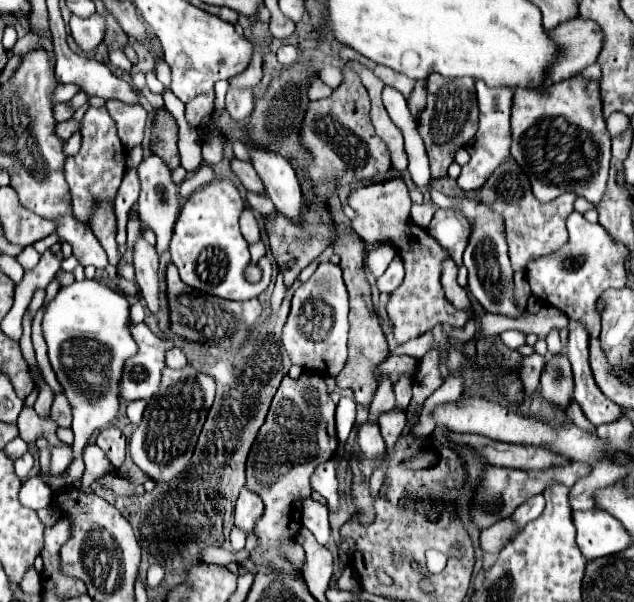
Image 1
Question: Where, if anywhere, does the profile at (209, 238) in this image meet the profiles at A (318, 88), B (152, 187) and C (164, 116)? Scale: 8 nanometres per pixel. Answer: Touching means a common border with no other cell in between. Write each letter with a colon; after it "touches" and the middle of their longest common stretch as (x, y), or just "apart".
A: apart
B: touches (172, 229)
C: apart

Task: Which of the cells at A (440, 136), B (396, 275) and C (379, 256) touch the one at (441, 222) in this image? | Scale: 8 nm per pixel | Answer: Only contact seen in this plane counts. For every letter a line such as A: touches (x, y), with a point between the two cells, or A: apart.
A: apart
B: apart
C: apart

